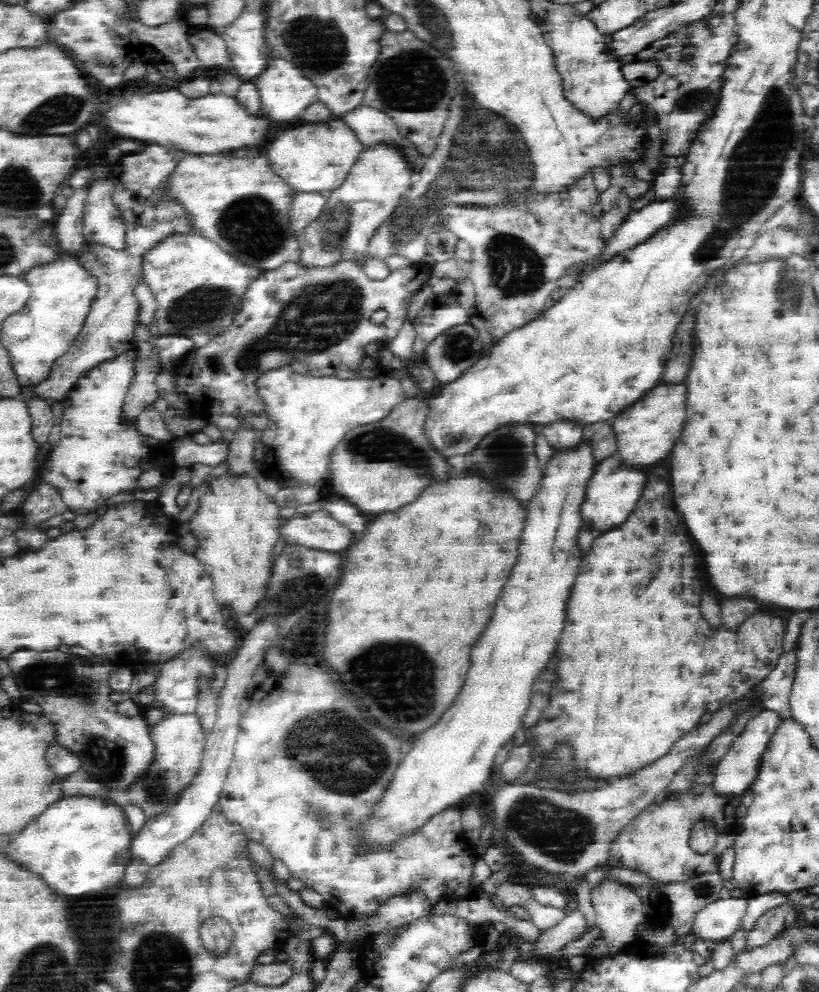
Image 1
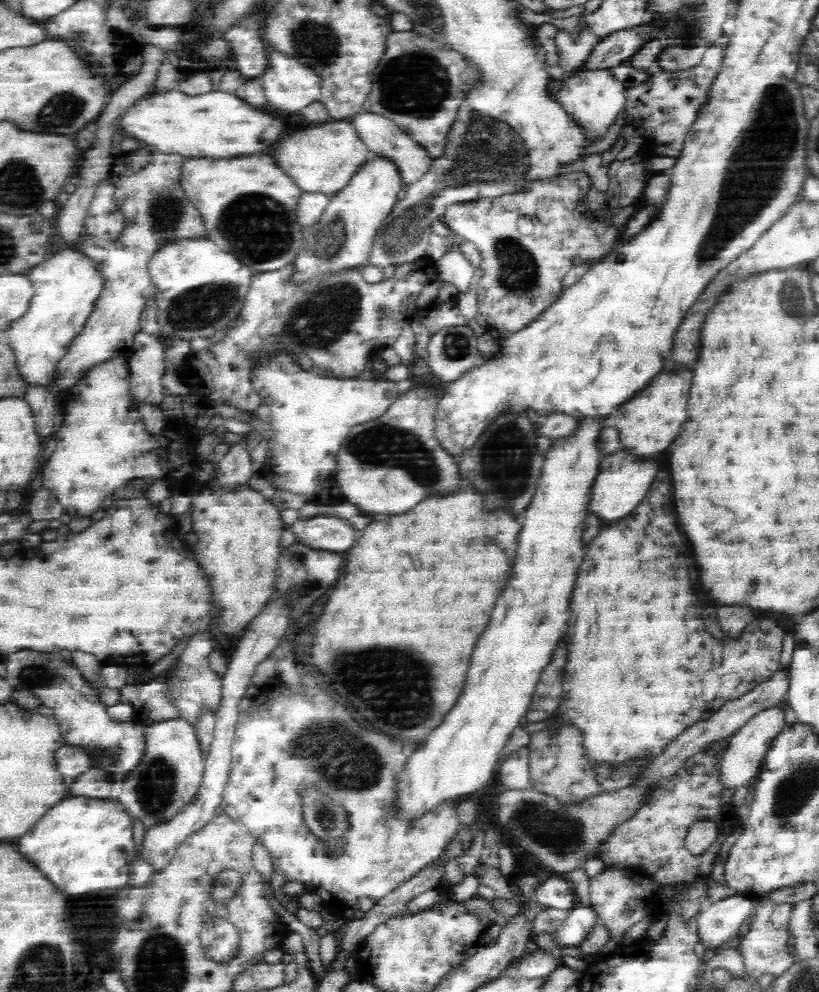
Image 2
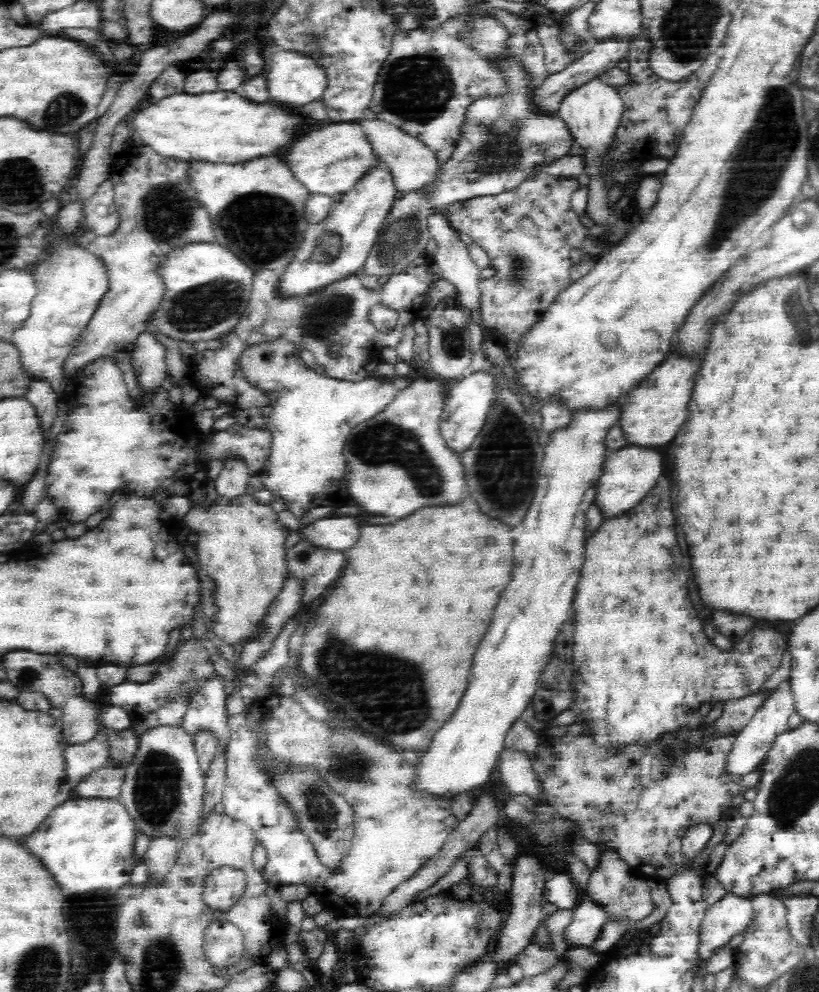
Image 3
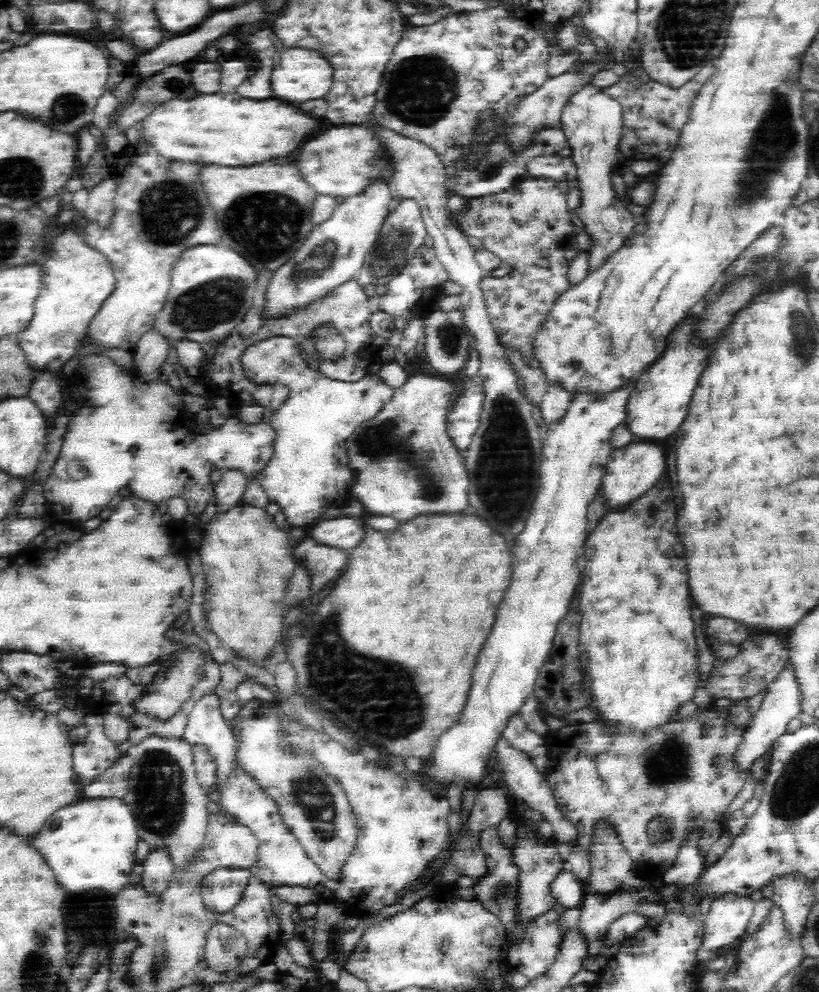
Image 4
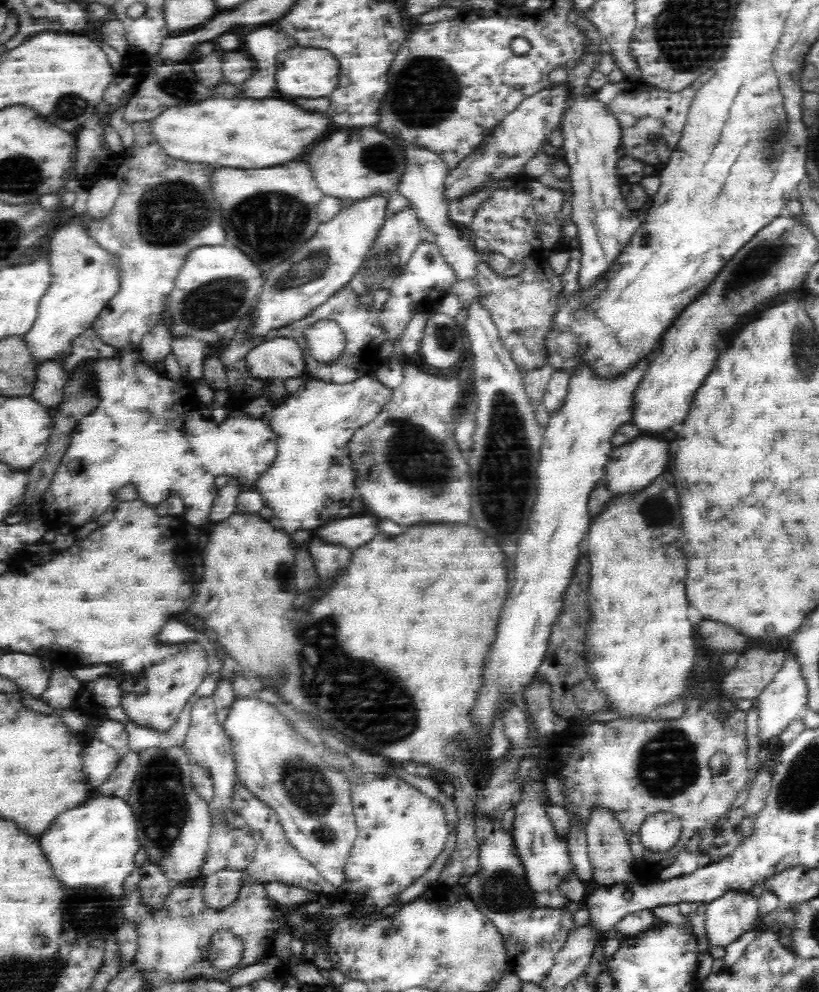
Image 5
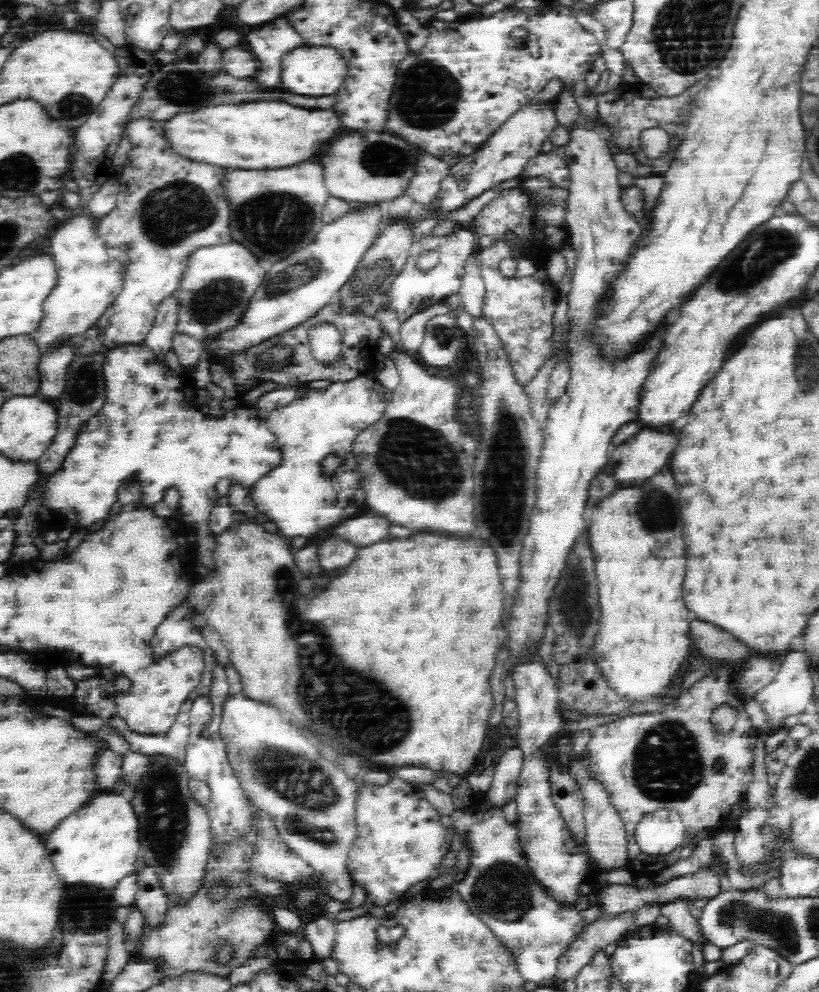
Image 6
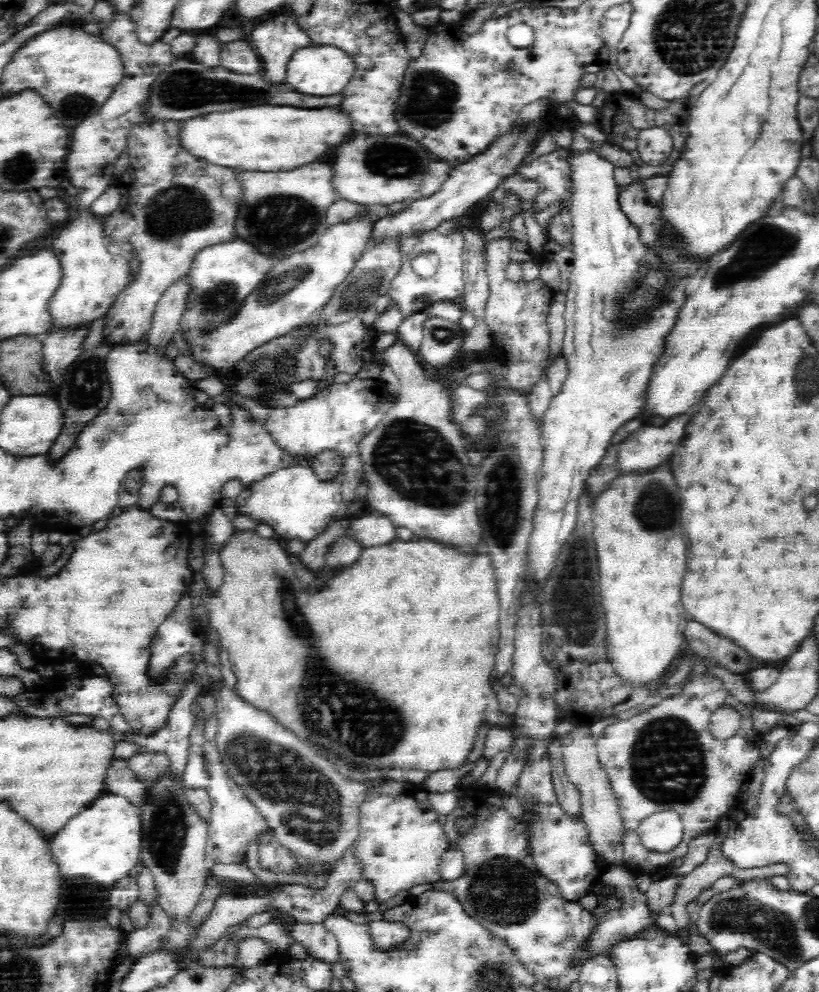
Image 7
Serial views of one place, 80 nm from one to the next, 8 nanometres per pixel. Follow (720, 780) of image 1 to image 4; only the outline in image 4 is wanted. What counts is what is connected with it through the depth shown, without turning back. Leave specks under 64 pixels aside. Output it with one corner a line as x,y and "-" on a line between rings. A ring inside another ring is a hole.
788,662
784,671
768,686
767,694
758,712
752,718
752,722
744,727
740,742
731,756
731,760
739,771
745,772
758,758
768,755
774,741
786,732
790,720
800,714
800,700
800,691
795,683
792,666

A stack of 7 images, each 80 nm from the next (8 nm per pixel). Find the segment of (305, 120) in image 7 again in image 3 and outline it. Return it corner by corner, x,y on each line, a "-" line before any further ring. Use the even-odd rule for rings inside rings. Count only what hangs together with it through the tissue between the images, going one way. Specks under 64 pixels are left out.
216,90
212,94
172,94
152,103
148,108
137,108
126,119
126,125
131,132
138,134
143,145
150,146
156,153
163,157
180,158
180,160
208,161
208,162
244,162
244,158
258,158
260,154
272,154
288,142
292,142
294,128
300,124
300,120
276,106
262,104
256,106
252,102
246,102
242,96
234,92
222,92

